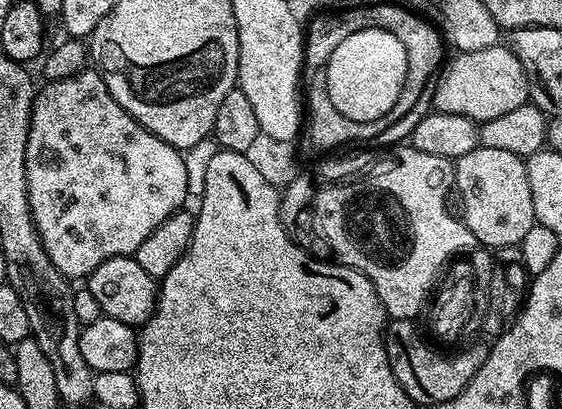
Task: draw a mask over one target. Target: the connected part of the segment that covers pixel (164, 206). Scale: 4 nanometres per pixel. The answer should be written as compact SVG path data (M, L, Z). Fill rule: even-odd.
M88 67L73 77L48 81L47 84L37 92L32 104L32 122L30 123L30 135L26 139L26 183L28 184L28 198L32 208L32 218L36 224L38 235L42 239L42 247L46 247L46 255L62 271L62 275L69 279L86 279L106 259L115 257L127 257L135 254L138 247L142 247L142 242L154 227L165 221L171 213L177 209L185 208L184 200L188 197L188 165L184 162L185 154L181 150L175 149L170 143L158 139L146 127L139 125L131 115L124 110L121 105L112 98L110 91L106 87L104 78L100 76L95 68Z

